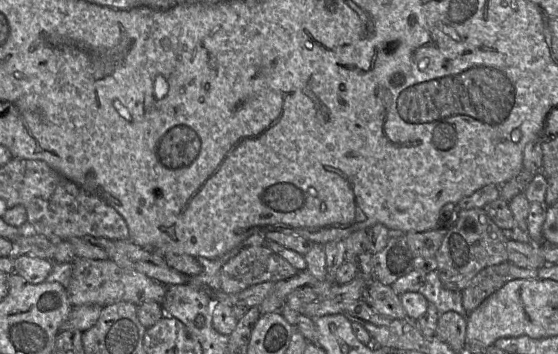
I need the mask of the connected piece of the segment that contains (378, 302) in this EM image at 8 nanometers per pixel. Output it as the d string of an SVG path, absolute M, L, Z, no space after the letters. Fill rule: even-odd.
M376 279L368 283L364 290L364 300L379 314L394 318L407 318L405 309L390 285L384 285Z

